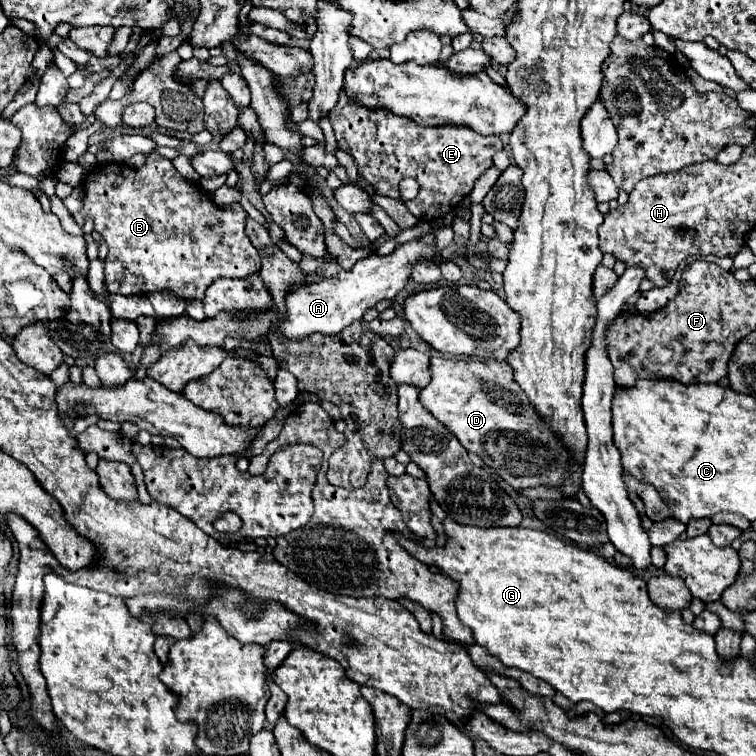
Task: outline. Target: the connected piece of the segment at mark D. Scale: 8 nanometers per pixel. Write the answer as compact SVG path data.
M432 357L430 375L432 381L418 397L422 407L444 423L462 447L480 455L486 465L496 469L510 487L550 487L562 483L570 453L558 443L554 431L538 419L538 413L530 409L528 397L512 379L512 369L506 361Z

